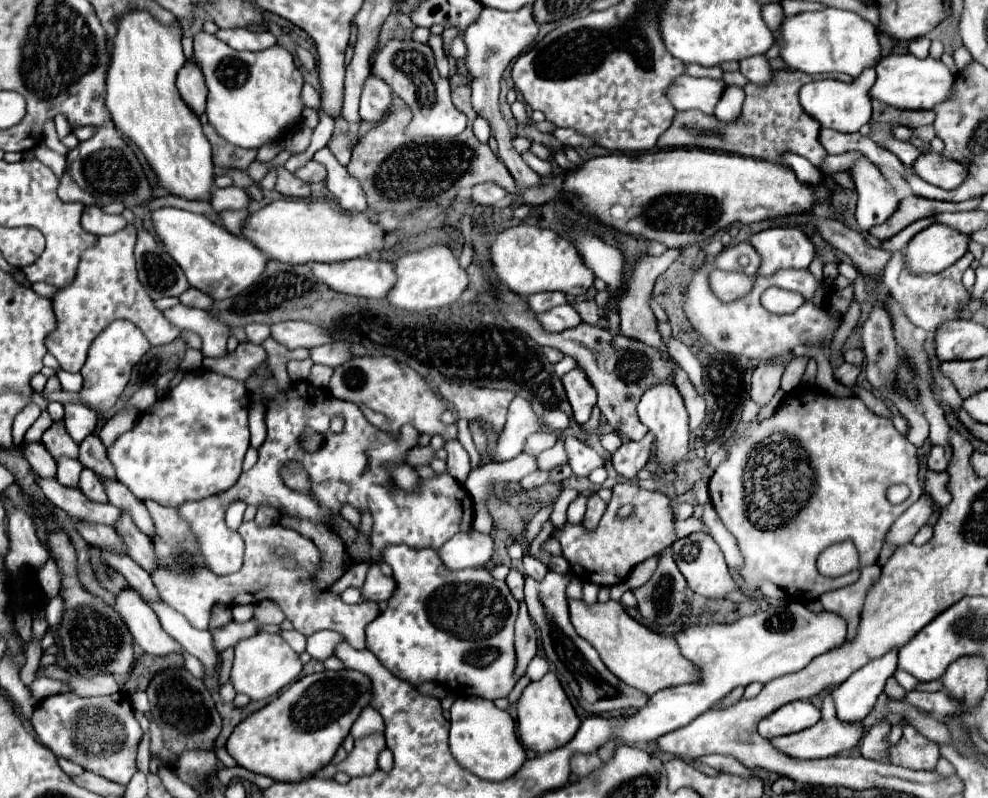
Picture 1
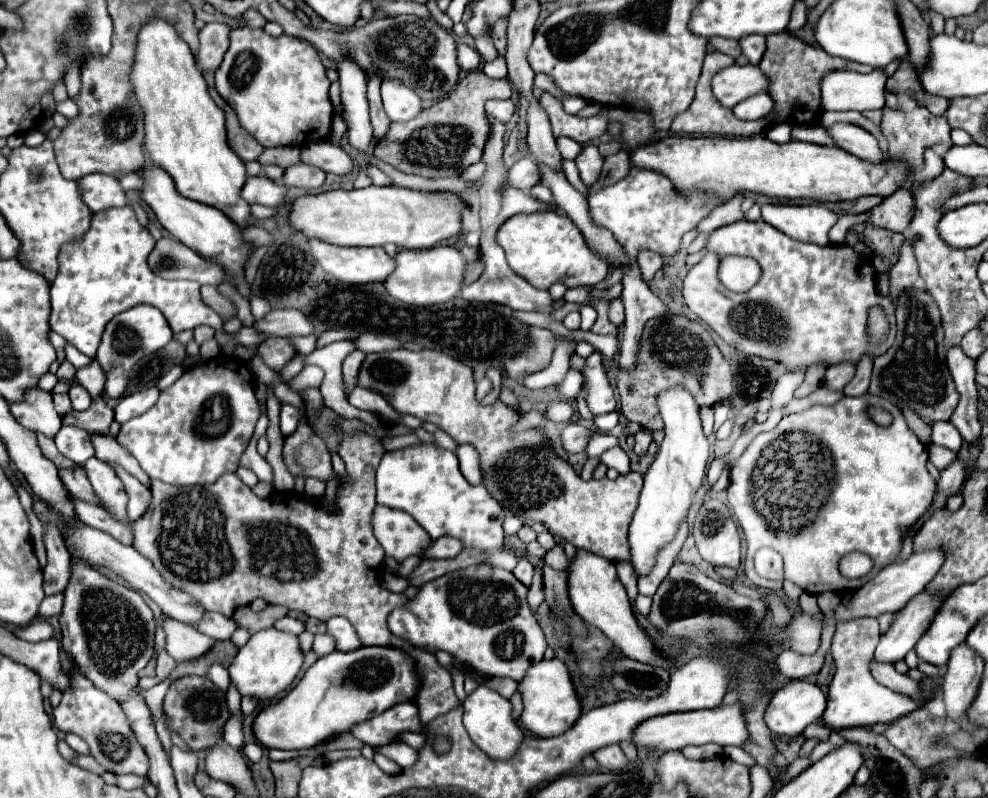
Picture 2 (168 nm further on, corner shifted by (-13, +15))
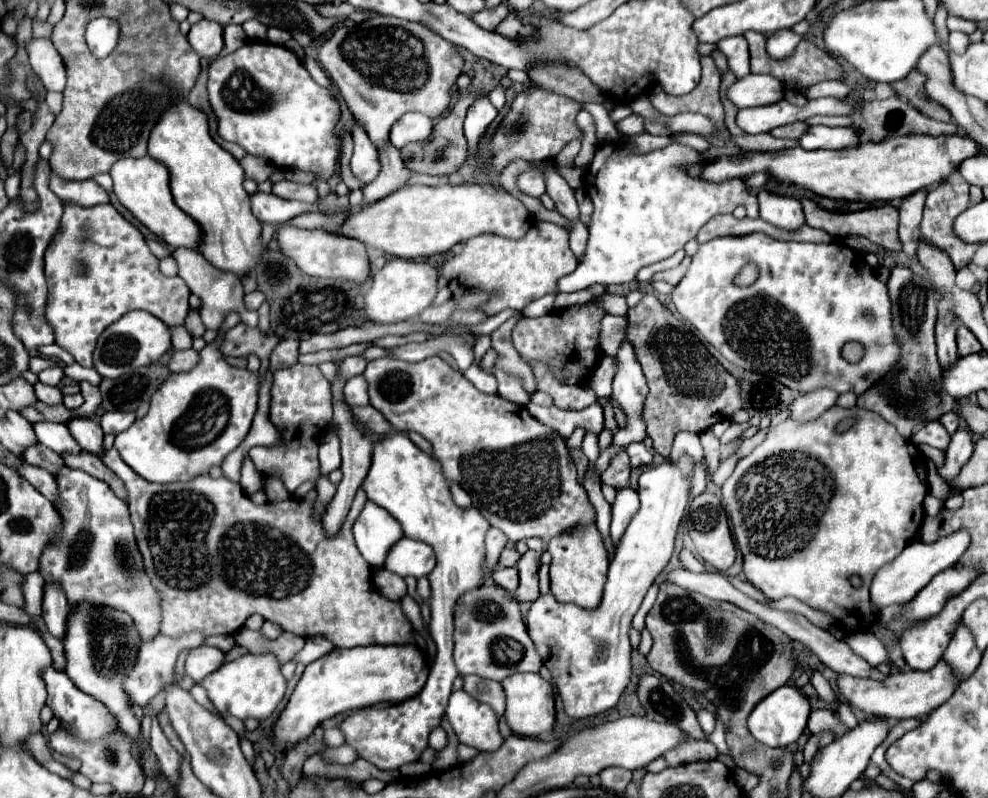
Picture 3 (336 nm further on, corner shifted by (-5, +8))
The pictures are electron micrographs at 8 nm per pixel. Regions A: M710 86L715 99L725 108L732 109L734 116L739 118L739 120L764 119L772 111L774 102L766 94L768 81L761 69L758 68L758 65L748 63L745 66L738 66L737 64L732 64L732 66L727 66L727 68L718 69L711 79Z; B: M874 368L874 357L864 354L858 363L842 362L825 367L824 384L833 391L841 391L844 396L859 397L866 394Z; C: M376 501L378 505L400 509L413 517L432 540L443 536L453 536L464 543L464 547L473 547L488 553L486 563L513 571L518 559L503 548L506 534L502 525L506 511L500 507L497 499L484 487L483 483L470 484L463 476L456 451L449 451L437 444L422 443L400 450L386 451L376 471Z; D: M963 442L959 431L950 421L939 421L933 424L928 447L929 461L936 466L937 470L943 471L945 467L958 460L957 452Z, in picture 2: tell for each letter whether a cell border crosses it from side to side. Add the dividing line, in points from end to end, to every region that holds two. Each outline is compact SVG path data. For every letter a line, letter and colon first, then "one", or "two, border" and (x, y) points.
A: two, border (765, 92), (757, 91), (741, 99), (731, 108)
B: two, border (857, 363), (854, 375), (842, 390)
C: one
D: two, border (930, 444), (943, 445), (956, 453)

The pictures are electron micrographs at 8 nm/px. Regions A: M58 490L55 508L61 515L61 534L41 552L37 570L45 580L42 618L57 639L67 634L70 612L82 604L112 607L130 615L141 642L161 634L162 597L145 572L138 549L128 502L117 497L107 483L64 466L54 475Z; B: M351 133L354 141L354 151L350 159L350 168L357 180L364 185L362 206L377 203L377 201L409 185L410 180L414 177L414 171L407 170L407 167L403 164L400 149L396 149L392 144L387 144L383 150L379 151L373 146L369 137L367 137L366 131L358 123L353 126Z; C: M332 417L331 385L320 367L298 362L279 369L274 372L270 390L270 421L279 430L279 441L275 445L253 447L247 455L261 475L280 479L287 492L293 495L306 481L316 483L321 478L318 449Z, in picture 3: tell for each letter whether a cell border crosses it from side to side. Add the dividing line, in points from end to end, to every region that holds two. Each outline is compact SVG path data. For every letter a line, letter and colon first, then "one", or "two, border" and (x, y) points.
A: two, border (46, 584), (55, 583), (62, 590), (70, 611)
B: two, border (379, 151), (377, 153), (380, 167), (378, 174), (364, 186)
C: one

